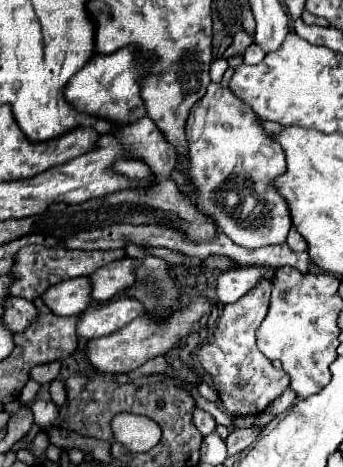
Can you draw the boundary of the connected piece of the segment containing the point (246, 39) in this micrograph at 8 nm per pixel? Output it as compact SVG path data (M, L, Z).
M243 28L233 36L233 44L227 48L227 52L225 52L225 56L229 54L229 56L233 56L233 54L243 54L245 50L247 50L247 46L251 46L253 44L253 36L251 34L247 34Z

